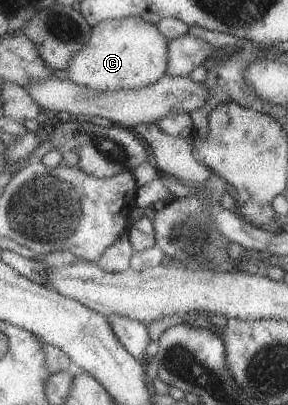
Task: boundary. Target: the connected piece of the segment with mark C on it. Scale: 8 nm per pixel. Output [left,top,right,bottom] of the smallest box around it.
[66,17,170,91]

